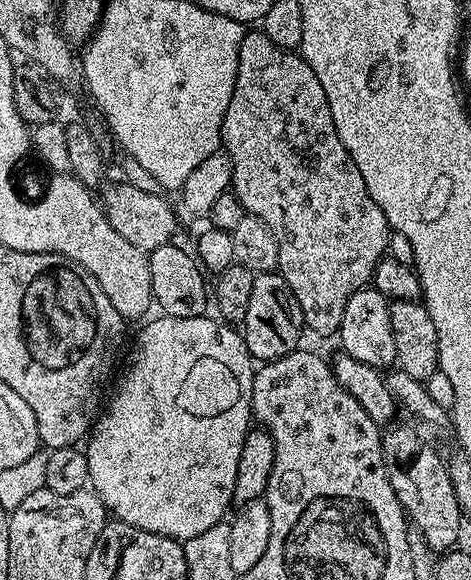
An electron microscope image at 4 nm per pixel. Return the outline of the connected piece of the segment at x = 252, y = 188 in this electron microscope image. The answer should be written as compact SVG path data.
M250 29L241 41L237 79L231 96L231 104L227 104L227 116L223 116L221 140L224 153L228 154L233 162L231 192L241 201L246 214L255 215L259 220L263 220L263 224L267 224L267 228L271 228L279 244L277 270L283 276L283 280L287 280L291 292L295 292L295 300L299 300L299 308L305 317L306 327L310 331L313 329L317 334L336 335L341 329L343 308L347 308L347 300L351 300L355 292L366 289L372 283L373 273L377 270L381 259L386 257L391 227L389 221L383 216L379 204L371 200L371 192L367 192L367 184L363 184L363 176L359 176L359 168L355 168L355 164L350 160L349 154L335 132L335 120L331 120L331 104L327 104L327 92L323 92L323 84L319 84L319 76L311 72L311 68L300 53L281 50L265 35L264 29Z

